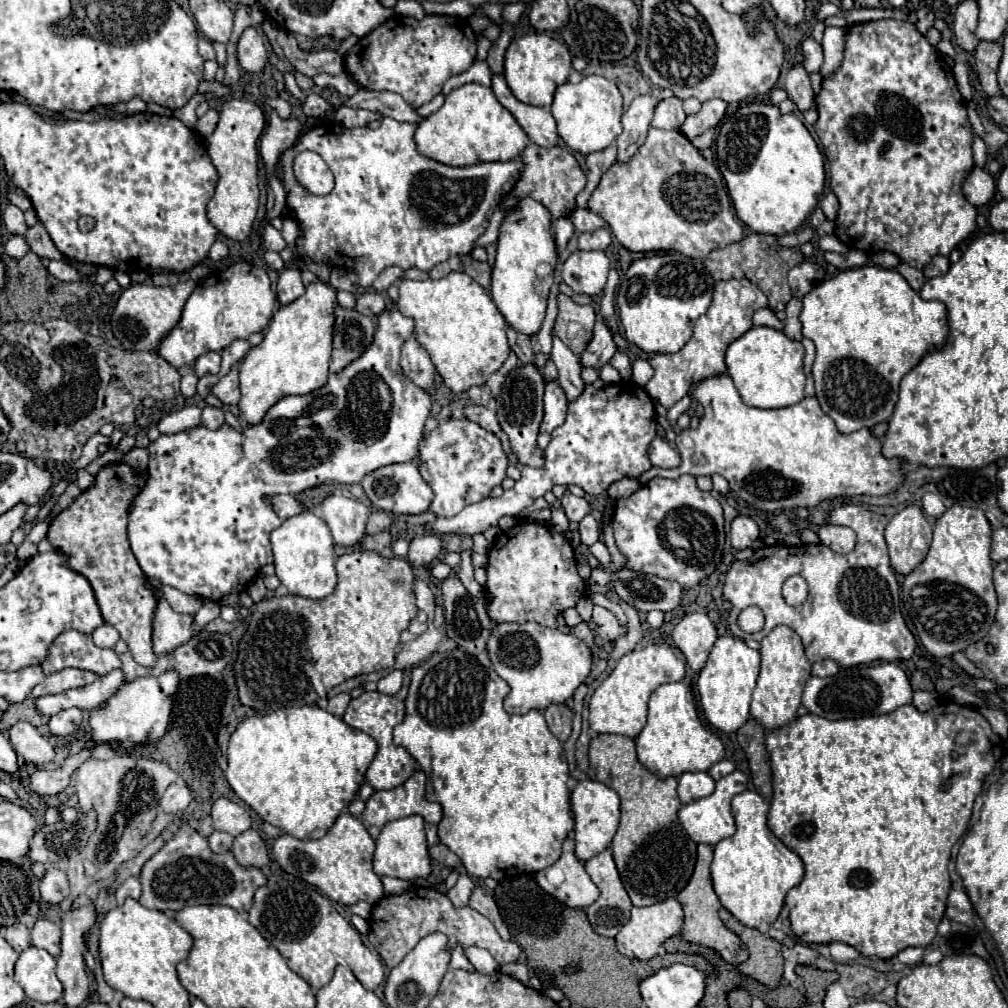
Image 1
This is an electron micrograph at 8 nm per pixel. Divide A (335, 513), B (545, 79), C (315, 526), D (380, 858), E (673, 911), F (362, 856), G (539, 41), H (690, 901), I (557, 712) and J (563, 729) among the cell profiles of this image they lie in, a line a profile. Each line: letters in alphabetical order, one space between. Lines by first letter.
A
B G
C
D
E
F
H
I J

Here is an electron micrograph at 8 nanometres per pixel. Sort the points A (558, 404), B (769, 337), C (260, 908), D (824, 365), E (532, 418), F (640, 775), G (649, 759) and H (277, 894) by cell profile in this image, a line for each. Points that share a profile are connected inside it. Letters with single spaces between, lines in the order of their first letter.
A
B
C H
D
E
F
G

